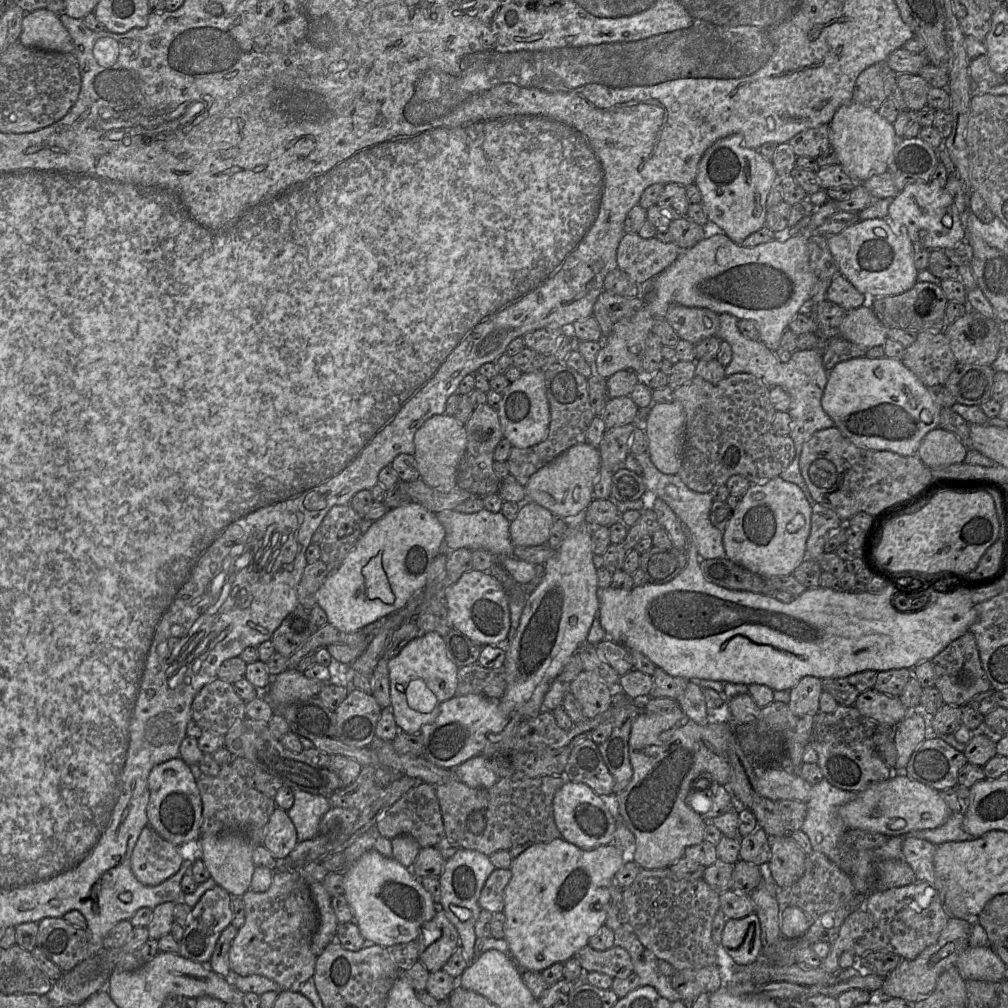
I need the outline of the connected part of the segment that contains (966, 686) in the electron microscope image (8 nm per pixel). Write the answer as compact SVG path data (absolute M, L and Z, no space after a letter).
M970 631L952 641L931 662L934 668L935 687L939 690L945 704L962 707L976 695L991 689L982 667L976 639Z

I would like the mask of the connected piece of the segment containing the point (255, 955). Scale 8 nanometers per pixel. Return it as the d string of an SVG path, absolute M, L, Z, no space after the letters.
M274 870L271 885L266 891L255 892L249 889L243 894L242 899L245 904L245 922L238 929L237 935L235 936L229 949L229 964L231 972L236 973L240 976L264 976L276 982L280 986L282 991L298 992L301 985L314 976L315 964L317 960L317 957L311 951L311 939L318 928L319 918L315 903L311 896L309 884L305 881L305 879L300 875L297 870Z

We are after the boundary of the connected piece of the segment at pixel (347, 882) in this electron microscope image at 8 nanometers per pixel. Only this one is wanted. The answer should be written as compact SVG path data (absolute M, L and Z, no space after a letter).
M376 850L365 852L343 872L344 895L353 912L353 921L366 942L382 947L416 941L423 925L435 916L435 903L431 894L423 887L420 879L394 858L387 858Z

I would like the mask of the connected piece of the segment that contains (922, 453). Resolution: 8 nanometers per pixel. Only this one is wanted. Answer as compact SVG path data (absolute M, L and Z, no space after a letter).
M937 427L926 434L916 455L928 468L964 462L967 448L951 431Z

